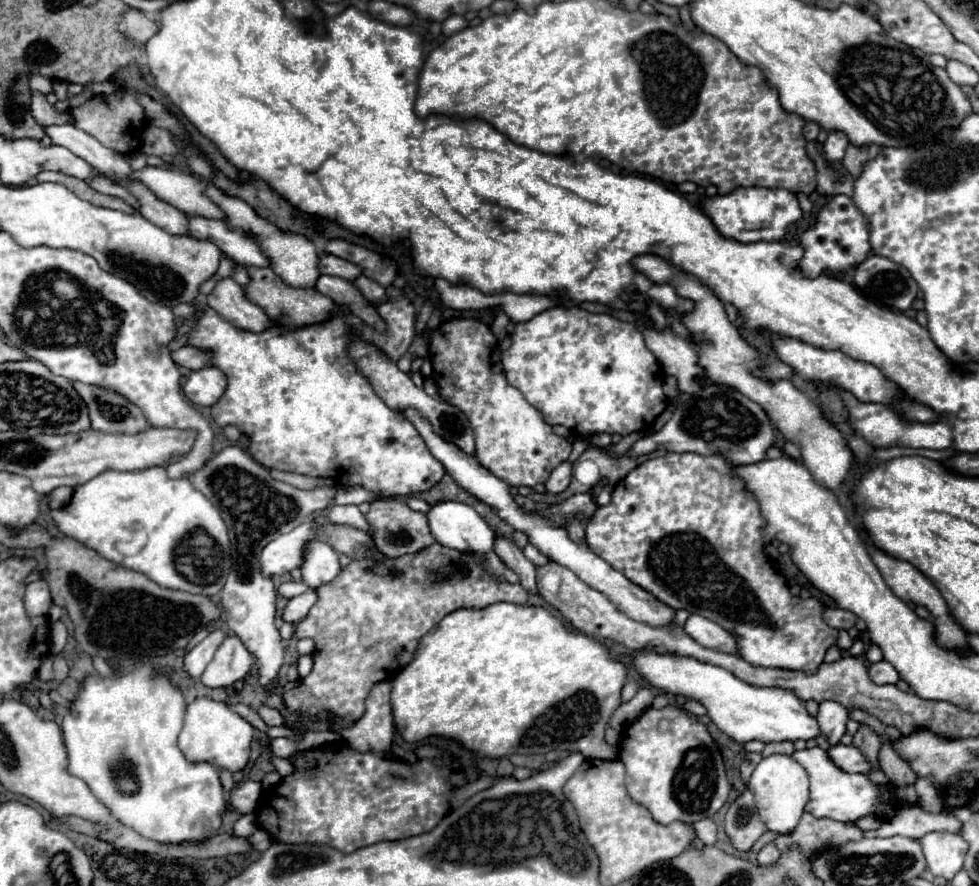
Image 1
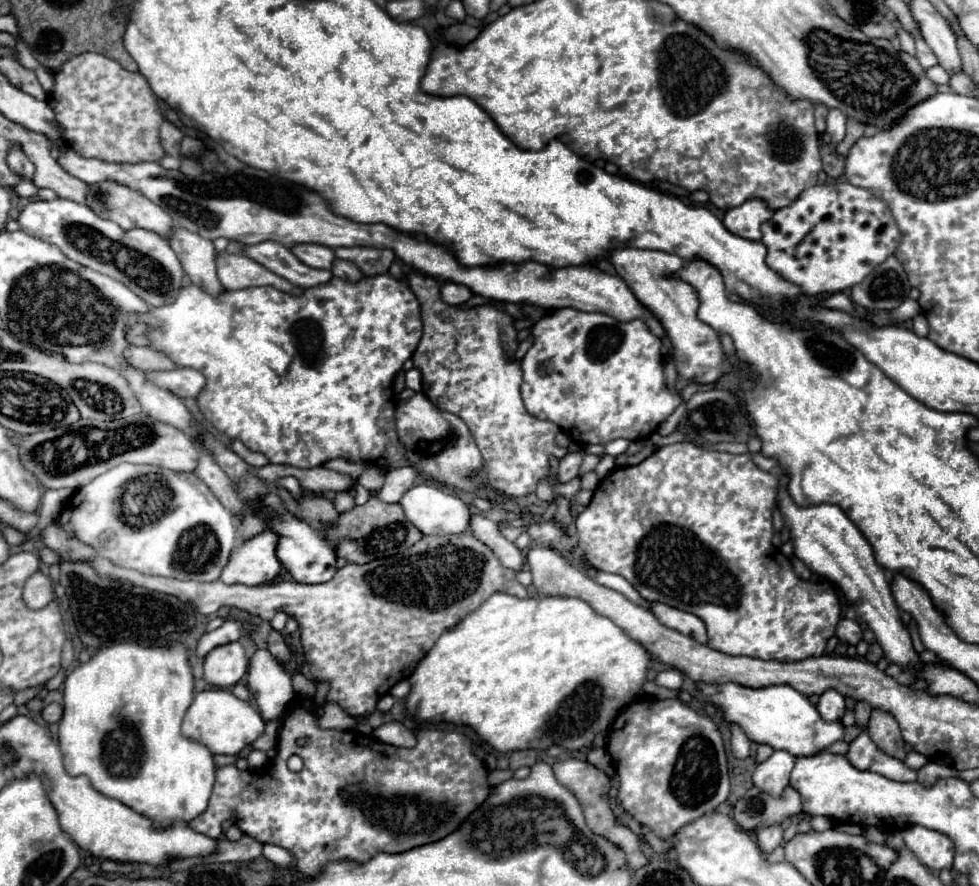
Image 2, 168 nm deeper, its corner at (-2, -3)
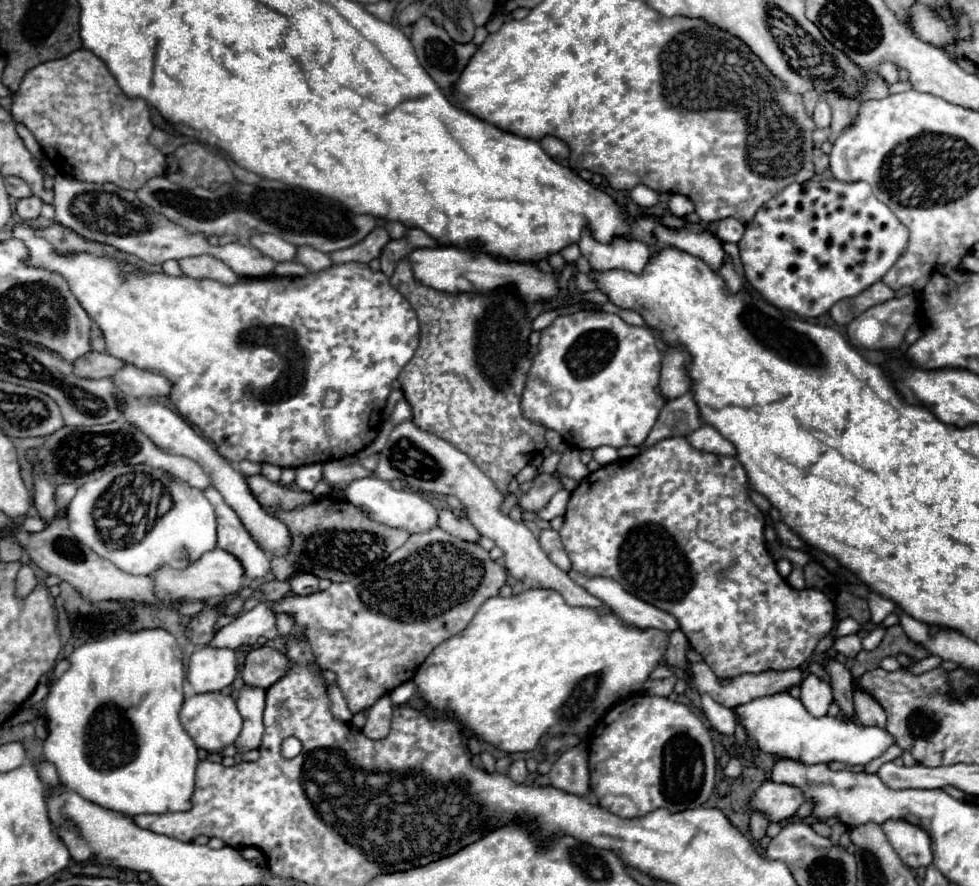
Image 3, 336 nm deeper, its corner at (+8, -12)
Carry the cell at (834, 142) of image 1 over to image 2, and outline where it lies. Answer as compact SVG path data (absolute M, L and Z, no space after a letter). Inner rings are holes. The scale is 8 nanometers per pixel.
M831 109L829 115L827 115L827 133L831 135L831 147L833 149L843 141L845 125L847 125L845 115L839 109Z

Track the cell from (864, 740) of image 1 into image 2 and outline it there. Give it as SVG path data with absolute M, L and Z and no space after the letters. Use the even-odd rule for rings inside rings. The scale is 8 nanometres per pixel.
M857 703L857 707L855 707L855 719L857 719L857 727L859 729L867 729L869 717L871 717L871 707L867 703Z

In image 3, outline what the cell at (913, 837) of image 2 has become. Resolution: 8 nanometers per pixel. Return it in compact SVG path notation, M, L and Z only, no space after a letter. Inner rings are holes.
M887 820L883 822L883 832L903 864L909 868L929 866L933 862L929 836L921 826L909 824L905 820Z

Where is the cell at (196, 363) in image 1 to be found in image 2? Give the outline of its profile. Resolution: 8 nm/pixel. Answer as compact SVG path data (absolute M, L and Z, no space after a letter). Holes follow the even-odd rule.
M129 347L125 351L125 359L143 371L173 371L177 365L161 351L155 351L151 347Z

